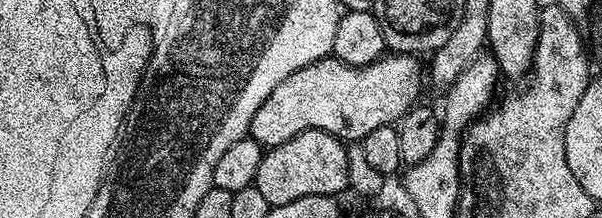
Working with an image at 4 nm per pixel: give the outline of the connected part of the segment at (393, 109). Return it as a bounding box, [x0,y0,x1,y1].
[249,53,425,149]

